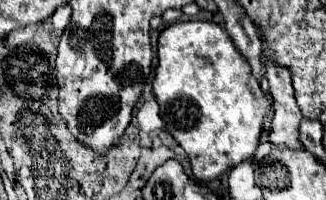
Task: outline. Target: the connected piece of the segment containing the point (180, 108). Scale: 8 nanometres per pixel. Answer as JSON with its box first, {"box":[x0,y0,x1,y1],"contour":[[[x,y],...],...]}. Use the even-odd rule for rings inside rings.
{"box":[154,21,272,181],"contour":[[[178,21],[166,27],[158,39],[158,67],[154,77],[154,95],[160,103],[164,129],[182,145],[186,151],[192,173],[200,181],[212,181],[220,173],[236,167],[256,153],[258,139],[262,133],[264,117],[272,103],[264,97],[258,81],[254,79],[250,65],[236,51],[232,39],[214,21]]]}

